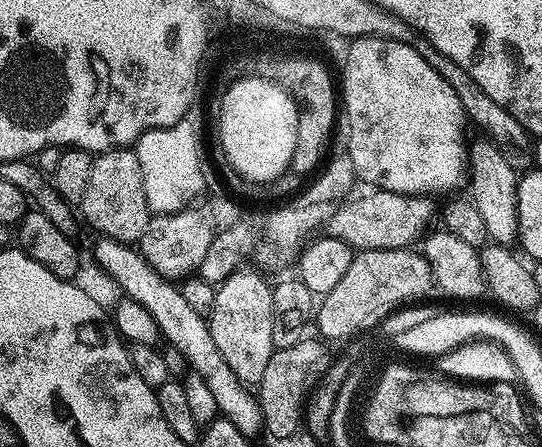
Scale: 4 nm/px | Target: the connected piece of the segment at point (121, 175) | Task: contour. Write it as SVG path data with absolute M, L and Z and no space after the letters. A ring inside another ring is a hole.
M113 149L101 151L92 160L90 181L86 181L86 193L78 205L83 222L88 222L97 236L112 239L116 243L139 244L150 218L146 189L142 185L142 165L135 150Z

